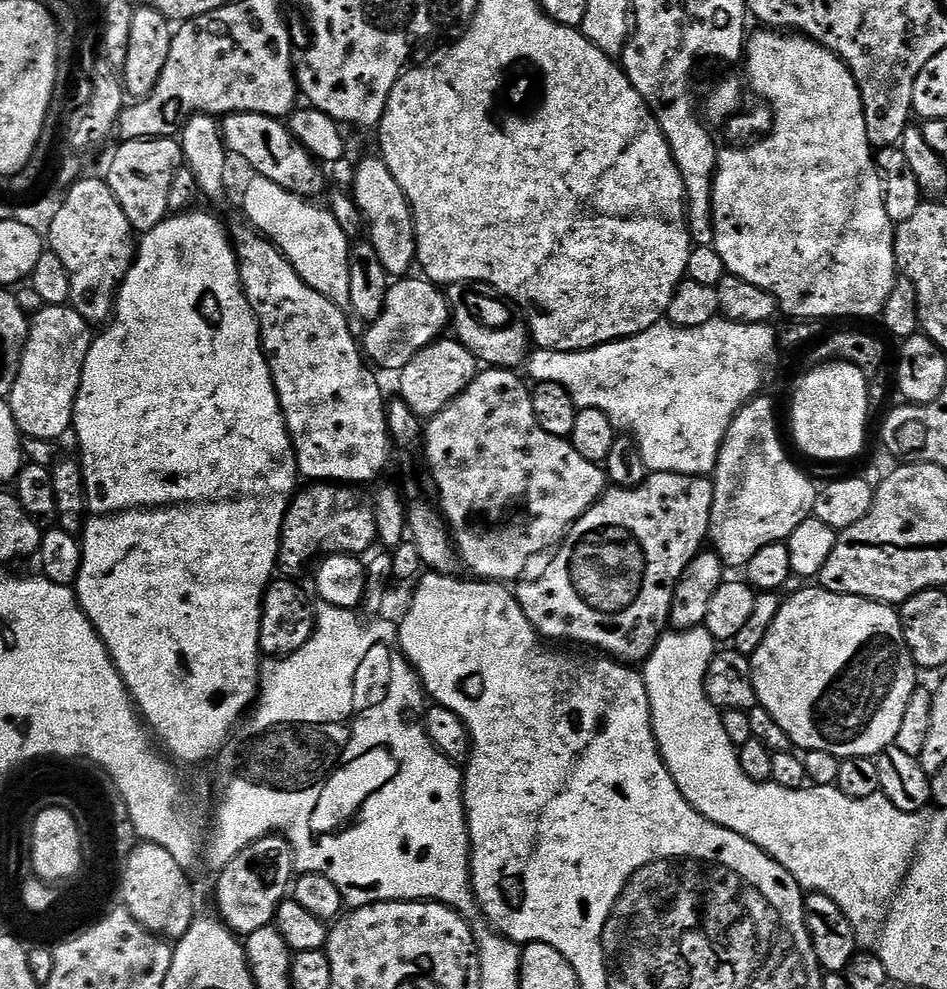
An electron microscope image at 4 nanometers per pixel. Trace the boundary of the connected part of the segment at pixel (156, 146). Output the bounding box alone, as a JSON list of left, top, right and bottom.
[106,138,185,234]

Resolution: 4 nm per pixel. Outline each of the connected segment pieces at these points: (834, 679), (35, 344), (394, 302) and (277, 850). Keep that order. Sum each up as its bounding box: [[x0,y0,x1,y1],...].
[[751,586,918,760],[6,304,94,442],[362,278,450,374],[215,834,294,938]]

